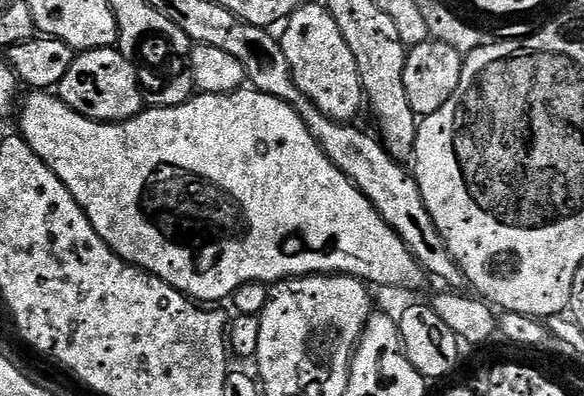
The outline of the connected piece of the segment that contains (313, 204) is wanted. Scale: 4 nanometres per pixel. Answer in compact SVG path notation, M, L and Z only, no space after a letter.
M243 87L237 89L234 93L198 93L190 98L189 101L183 105L176 107L168 107L167 109L156 109L153 107L143 108L141 113L135 115L132 119L127 121L93 121L84 115L80 115L76 111L72 111L72 107L68 107L61 101L53 92L50 91L30 91L27 92L26 102L25 97L21 102L22 105L22 129L20 135L32 147L32 151L36 151L36 155L40 159L44 159L44 163L48 163L48 167L60 179L60 183L64 183L64 187L68 187L68 191L72 191L72 199L76 199L76 203L80 203L80 207L84 211L84 215L88 215L88 219L92 223L92 227L96 231L96 235L100 235L100 239L104 239L104 243L108 243L108 247L116 255L120 255L130 265L135 265L138 269L143 269L145 273L156 275L164 283L171 285L176 291L180 291L188 298L193 299L198 303L222 303L225 299L233 298L234 292L240 287L244 287L253 281L260 281L263 283L281 283L287 279L295 277L312 277L315 275L345 275L347 277L357 277L358 280L374 285L387 285L390 289L418 289L425 281L428 281L427 274L424 272L422 265L417 258L407 249L403 243L400 235L396 231L392 231L389 223L382 218L376 211L376 207L372 204L357 187L346 178L344 174L337 169L335 165L330 162L328 155L324 155L324 151L316 143L316 139L308 131L308 127L304 127L304 123L300 119L300 115L288 103L284 103L280 99L276 99L267 93L261 93L259 89L253 87Z

